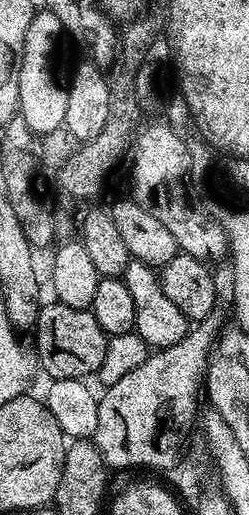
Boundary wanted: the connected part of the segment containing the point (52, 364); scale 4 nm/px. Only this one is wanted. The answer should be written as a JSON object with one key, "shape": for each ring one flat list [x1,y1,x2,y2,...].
{"shape":[[58,300,44,302,39,309,38,321,33,331,39,361,47,379,71,380,88,378,96,374,105,357,108,336,97,324,91,311,73,309]]}

